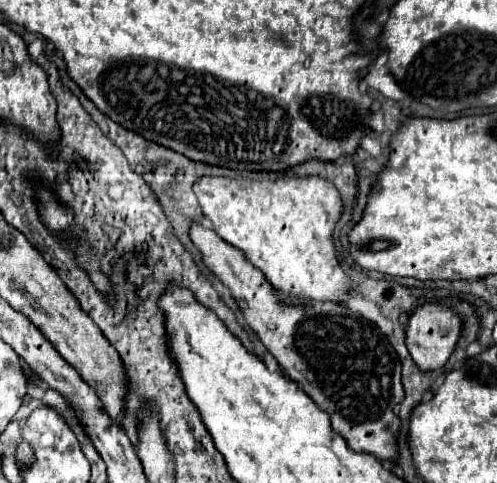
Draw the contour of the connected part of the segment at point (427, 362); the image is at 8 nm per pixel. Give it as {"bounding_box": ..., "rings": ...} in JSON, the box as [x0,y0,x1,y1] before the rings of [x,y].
{"bounding_box":[405,304,461,370],"rings":[[[425,304],[425,306],[417,308],[413,312],[413,316],[409,318],[405,342],[407,342],[407,348],[409,348],[415,364],[421,370],[433,370],[433,368],[441,368],[449,360],[459,334],[461,334],[461,318],[455,312],[451,312],[439,304]]]}

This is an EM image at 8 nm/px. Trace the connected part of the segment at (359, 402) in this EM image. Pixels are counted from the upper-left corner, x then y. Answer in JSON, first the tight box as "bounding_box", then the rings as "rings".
{"bounding_box":[189,222,403,462],"rings":[[[191,222],[189,228],[191,242],[203,254],[205,266],[229,288],[235,302],[239,304],[247,324],[251,330],[263,340],[267,350],[277,358],[285,374],[295,380],[301,390],[329,414],[333,430],[337,430],[353,450],[367,452],[383,462],[391,462],[395,452],[395,438],[397,438],[397,416],[395,408],[403,400],[403,384],[401,384],[401,360],[391,346],[389,338],[381,332],[381,328],[367,320],[365,316],[349,310],[345,304],[339,302],[323,302],[323,300],[295,300],[291,296],[279,294],[265,278],[261,270],[257,270],[247,256],[217,236],[215,230],[205,228],[201,222]]]}

